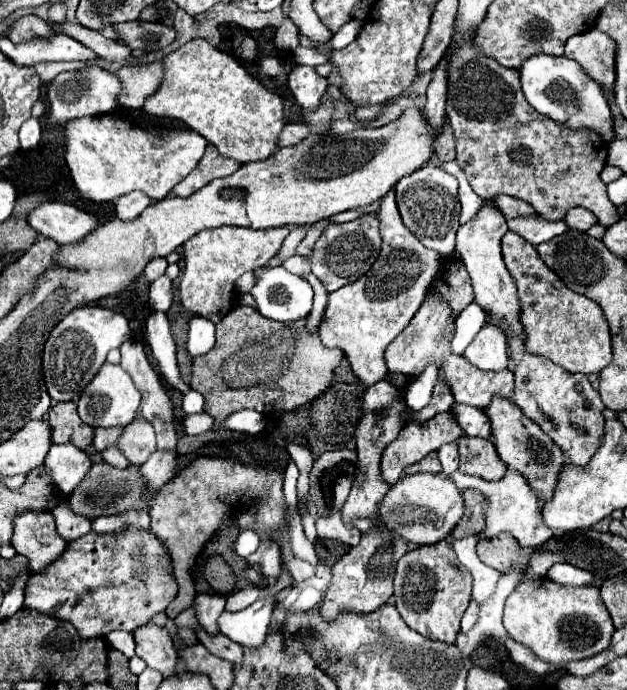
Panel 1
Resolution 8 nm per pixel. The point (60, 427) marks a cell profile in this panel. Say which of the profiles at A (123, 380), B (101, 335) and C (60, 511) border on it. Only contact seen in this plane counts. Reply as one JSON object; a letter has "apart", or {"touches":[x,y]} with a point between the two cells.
{"A":{"touches":[82,419]},"B":{"touches":[65,401]},"C":"apart"}

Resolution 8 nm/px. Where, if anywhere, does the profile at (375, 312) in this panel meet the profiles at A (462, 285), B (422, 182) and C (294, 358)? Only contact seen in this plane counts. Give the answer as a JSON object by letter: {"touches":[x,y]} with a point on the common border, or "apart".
{"A":{"touches":[433,278]},"B":{"touches":[410,230]},"C":{"touches":[327,346]}}

